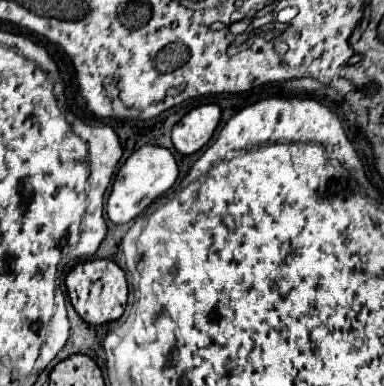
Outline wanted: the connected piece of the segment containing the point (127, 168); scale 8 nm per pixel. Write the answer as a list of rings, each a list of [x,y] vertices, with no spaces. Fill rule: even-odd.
[[[142,146],[120,166],[112,192],[108,198],[108,218],[114,224],[126,224],[134,220],[150,202],[154,202],[162,192],[166,192],[178,178],[178,166],[170,150],[160,146]]]

